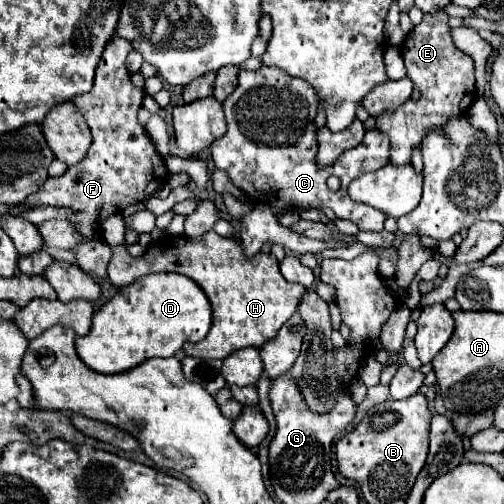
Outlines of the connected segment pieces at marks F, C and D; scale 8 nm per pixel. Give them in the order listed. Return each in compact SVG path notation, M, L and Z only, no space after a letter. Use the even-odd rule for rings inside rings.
M112 37L108 47L104 47L104 55L96 67L94 87L88 95L76 95L74 105L86 117L92 131L92 145L88 155L76 165L68 167L68 171L60 177L48 177L36 195L24 199L22 207L64 207L74 215L68 217L72 227L84 237L82 243L74 249L76 263L92 273L94 279L106 279L106 267L112 257L112 249L104 243L100 225L108 215L122 213L128 205L140 203L158 191L168 181L168 169L164 159L156 153L150 137L138 125L136 113L144 101L144 91L136 89L130 81L130 73L126 69L126 55L132 51L132 45L122 37Z
M260 67L258 71L242 71L238 87L224 101L224 113L228 131L210 145L212 161L218 169L224 169L234 187L256 203L268 203L282 211L300 209L330 209L338 219L348 219L360 227L360 231L382 231L386 215L356 203L348 195L348 185L362 173L384 167L388 159L388 135L382 131L368 129L366 137L356 149L344 151L330 167L318 167L316 151L316 117L318 95L316 89L304 79L296 79L278 67ZM328 175L340 179L340 189L330 191L326 187Z
M152 273L120 289L108 303L104 303L92 319L92 329L84 337L76 337L76 353L86 367L96 373L116 375L130 371L152 357L174 357L186 341L198 343L206 337L212 325L212 309L204 291L188 277L178 273Z

